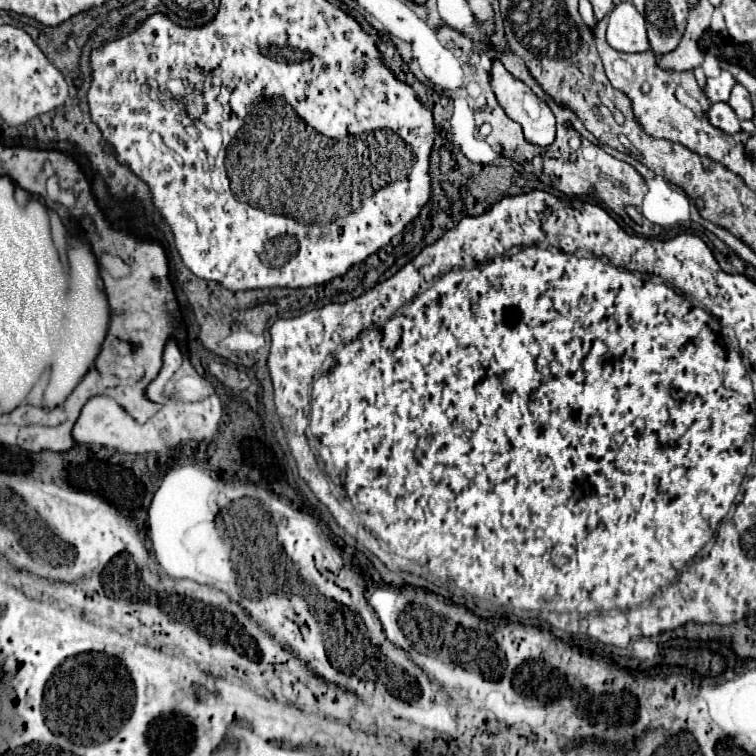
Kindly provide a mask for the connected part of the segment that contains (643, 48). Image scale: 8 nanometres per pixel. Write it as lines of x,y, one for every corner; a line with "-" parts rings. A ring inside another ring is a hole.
623,2
615,6
609,14
609,28
607,28
607,42
611,48
621,52
649,52
647,40
647,26
645,18
637,12
631,2

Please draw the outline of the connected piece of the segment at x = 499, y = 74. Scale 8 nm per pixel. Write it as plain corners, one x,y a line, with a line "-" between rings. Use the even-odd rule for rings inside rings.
499,58
493,60
493,66
491,66
491,88
501,104
501,108
505,110
505,114
519,122
523,126
523,134
525,138
531,142
531,144
537,144
537,146
549,146
553,140
555,140
555,116
551,112
551,108
547,108
547,104
543,100
539,100
531,88
527,88
527,84
523,84
521,80
517,80
505,66

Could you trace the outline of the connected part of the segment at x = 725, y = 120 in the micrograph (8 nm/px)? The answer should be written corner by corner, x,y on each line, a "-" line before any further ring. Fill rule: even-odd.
713,102
713,104
709,106
707,120
709,120
709,124
713,124
715,128
719,128
719,130
723,130
723,132
729,132
729,134
741,130
739,118
735,116
733,108
731,108
729,104
725,104
725,102
723,102
723,104
715,104
715,102

